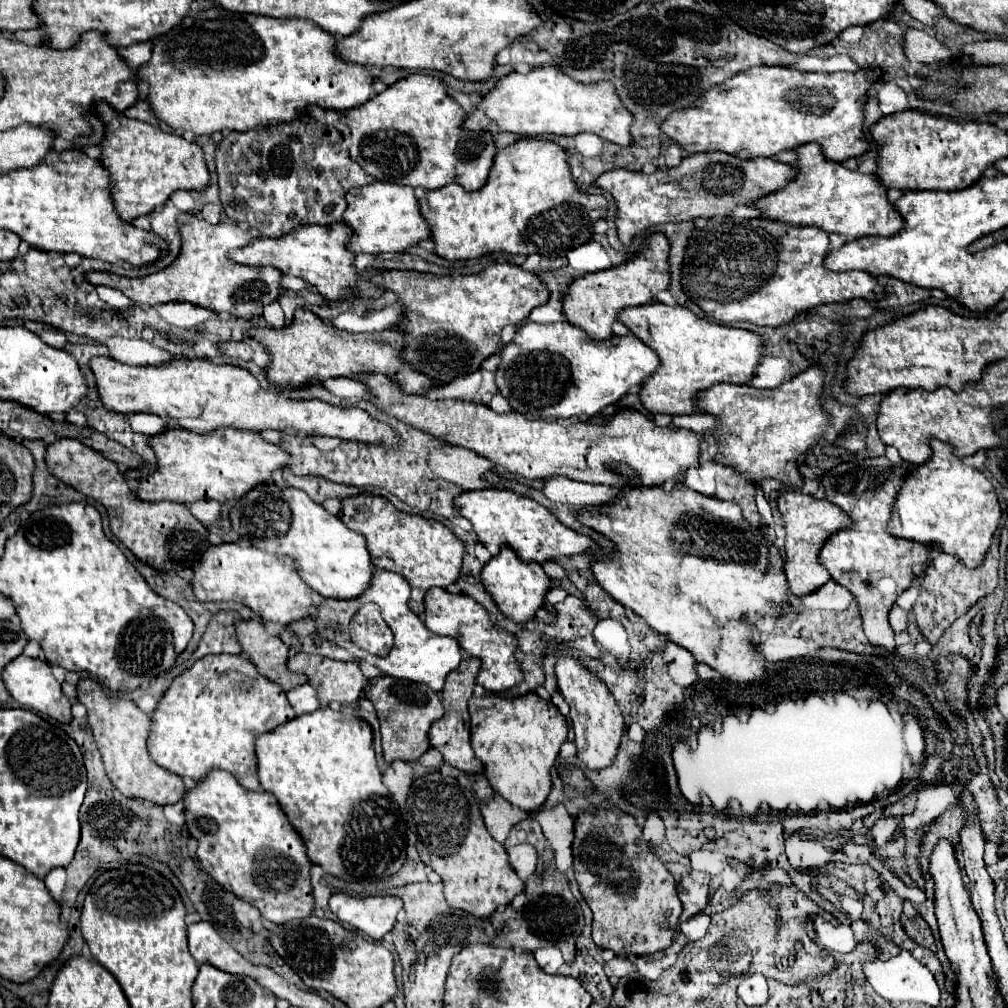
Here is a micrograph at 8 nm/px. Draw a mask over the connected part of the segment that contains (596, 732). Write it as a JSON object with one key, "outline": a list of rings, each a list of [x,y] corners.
{"outline":[[[557,658],[555,662],[555,676],[557,686],[563,696],[563,700],[571,706],[571,722],[575,730],[575,744],[577,744],[577,756],[581,762],[591,770],[607,768],[617,754],[619,740],[623,736],[623,716],[619,712],[619,706],[603,680],[599,680],[593,672],[589,672],[579,660],[575,658]]]}

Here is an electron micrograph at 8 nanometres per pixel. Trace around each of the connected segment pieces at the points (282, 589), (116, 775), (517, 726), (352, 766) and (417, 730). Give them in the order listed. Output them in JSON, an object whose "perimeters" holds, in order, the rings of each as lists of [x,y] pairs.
{"perimeters":[[[[247,542],[209,546],[199,558],[199,564],[193,568],[191,588],[199,602],[241,602],[249,606],[261,620],[283,626],[305,618],[313,606],[313,590],[297,576],[297,570],[291,564],[253,548]]],[[[83,678],[77,684],[77,700],[87,708],[87,720],[101,752],[105,772],[113,786],[131,798],[151,800],[155,804],[175,804],[185,796],[185,784],[181,776],[157,766],[147,752],[147,736],[151,730],[151,718],[141,712],[131,700],[117,700],[105,696],[103,688],[91,680]]],[[[535,692],[515,698],[487,694],[469,700],[471,714],[471,746],[483,762],[489,784],[513,806],[533,812],[551,790],[551,766],[559,754],[559,746],[567,740],[567,720],[553,702],[543,700]]],[[[319,708],[311,714],[295,716],[287,724],[257,736],[255,754],[261,786],[277,798],[291,826],[303,838],[307,856],[313,864],[319,864],[325,872],[345,882],[373,882],[399,872],[407,858],[405,826],[397,802],[381,782],[373,752],[371,726],[365,720],[335,718],[331,708]]],[[[385,674],[369,680],[369,686],[365,688],[365,696],[373,702],[379,722],[381,722],[383,758],[387,762],[419,760],[419,756],[425,754],[429,748],[427,730],[429,730],[431,722],[439,720],[445,712],[439,696],[427,684],[417,684],[411,680],[397,680],[397,678],[385,676]]]]}

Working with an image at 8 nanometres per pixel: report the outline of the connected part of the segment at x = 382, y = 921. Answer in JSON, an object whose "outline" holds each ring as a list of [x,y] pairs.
{"outline":[[[339,892],[331,896],[329,908],[343,924],[361,930],[373,940],[381,940],[387,932],[393,930],[403,902],[397,896],[353,898]]]}

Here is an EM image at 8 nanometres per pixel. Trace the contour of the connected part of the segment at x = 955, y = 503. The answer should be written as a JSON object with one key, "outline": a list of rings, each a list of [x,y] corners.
{"outline":[[[931,440],[931,450],[933,450],[931,460],[927,460],[927,464],[911,468],[911,476],[907,476],[907,482],[903,482],[899,496],[895,496],[895,512],[899,512],[901,522],[897,526],[897,522],[889,520],[887,532],[919,542],[919,544],[931,544],[945,554],[957,556],[963,566],[975,568],[983,562],[983,556],[989,550],[993,532],[1001,518],[1001,508],[995,496],[995,490],[991,488],[991,482],[979,470],[965,466],[957,456],[953,456],[951,444]]]}

